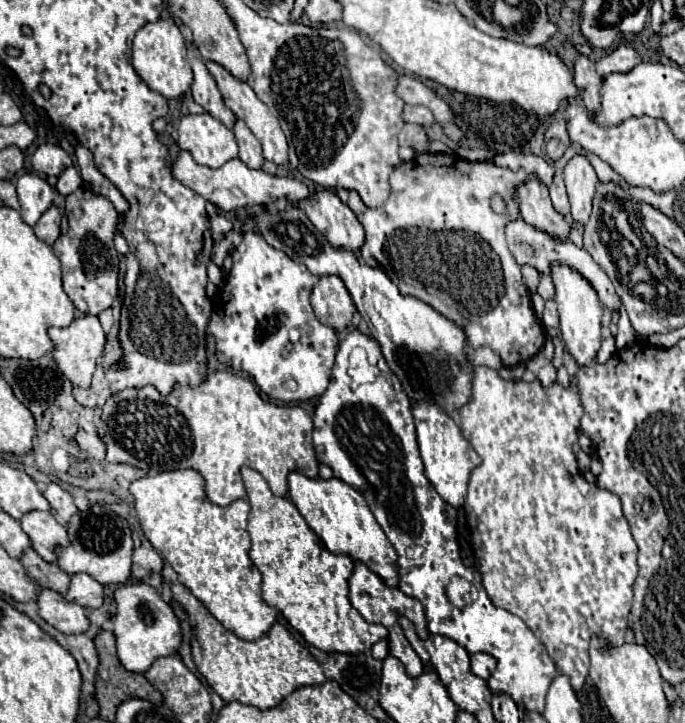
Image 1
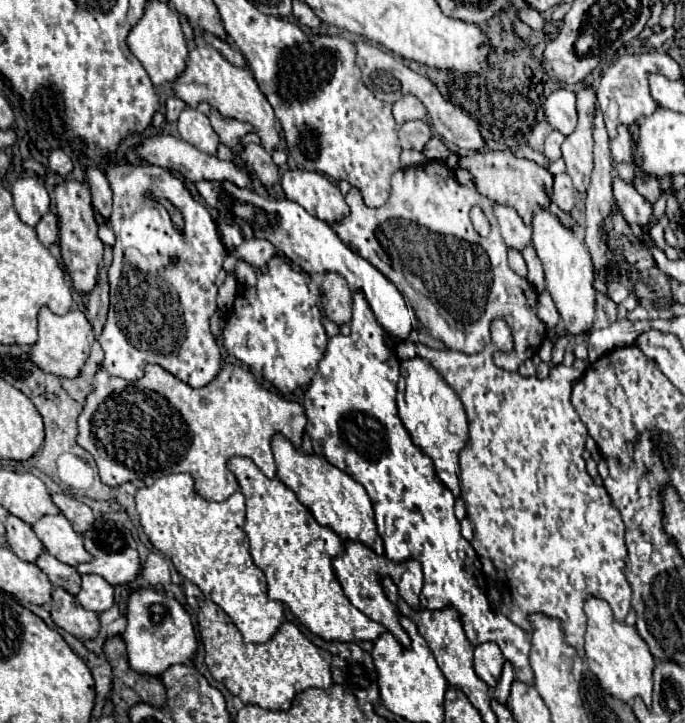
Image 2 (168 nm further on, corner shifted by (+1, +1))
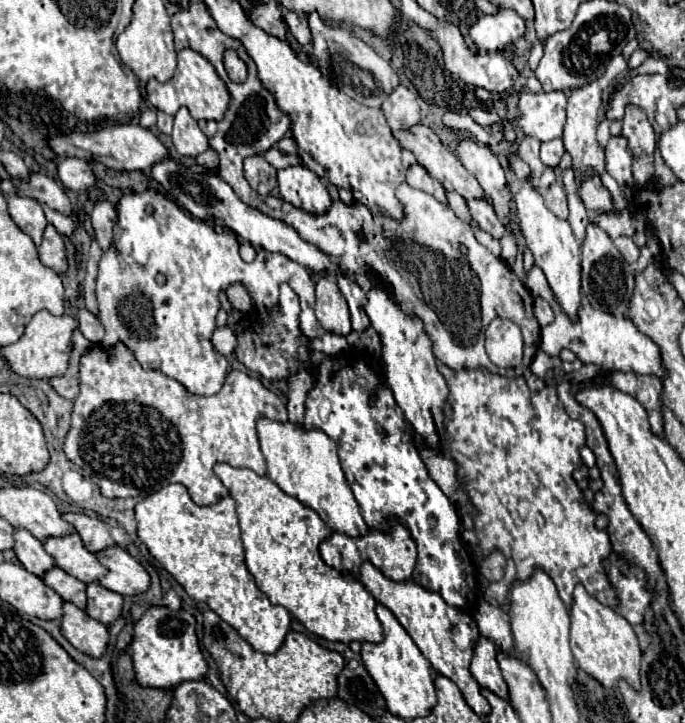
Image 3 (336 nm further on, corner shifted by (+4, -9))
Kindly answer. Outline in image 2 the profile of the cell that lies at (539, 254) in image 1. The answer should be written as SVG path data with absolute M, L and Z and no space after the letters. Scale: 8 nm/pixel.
M495 205L495 217L499 221L499 227L501 227L501 235L507 243L509 249L517 249L517 251L523 251L525 247L531 245L531 235L533 235L533 229L527 227L519 213L513 209L513 207L507 207L507 205Z

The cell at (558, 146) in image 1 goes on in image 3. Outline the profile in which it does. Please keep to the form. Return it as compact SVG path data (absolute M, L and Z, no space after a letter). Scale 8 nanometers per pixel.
M562 139L546 141L546 143L542 143L542 147L540 147L540 159L542 159L542 163L548 165L548 167L558 167L562 155L564 155Z

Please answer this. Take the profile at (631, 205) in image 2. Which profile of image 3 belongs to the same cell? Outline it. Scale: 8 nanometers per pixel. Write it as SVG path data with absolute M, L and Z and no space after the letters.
M586 175L586 179L580 181L578 195L590 215L596 213L612 213L612 197L608 189L600 183L598 175Z

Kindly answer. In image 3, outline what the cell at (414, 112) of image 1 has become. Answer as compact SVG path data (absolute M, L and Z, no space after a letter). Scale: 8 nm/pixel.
M400 83L386 97L386 103L382 103L380 109L392 131L408 129L408 127L420 123L420 107L418 107L416 95L404 83Z

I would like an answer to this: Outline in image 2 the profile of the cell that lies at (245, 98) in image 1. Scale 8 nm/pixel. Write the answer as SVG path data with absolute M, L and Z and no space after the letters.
M199 45L189 53L187 69L177 77L175 81L177 97L181 97L189 107L197 107L201 101L207 101L211 107L215 107L223 117L237 119L241 123L253 125L253 131L259 135L261 145L267 153L273 153L279 147L279 131L275 127L275 115L269 105L269 101L259 91L253 75L249 69L237 67L229 63L219 49L213 49L211 45Z

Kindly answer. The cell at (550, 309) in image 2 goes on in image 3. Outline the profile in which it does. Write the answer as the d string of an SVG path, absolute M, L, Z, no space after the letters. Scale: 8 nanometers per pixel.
M534 297L534 315L536 315L540 327L546 327L554 321L554 311L552 311L550 303L544 301L542 297Z

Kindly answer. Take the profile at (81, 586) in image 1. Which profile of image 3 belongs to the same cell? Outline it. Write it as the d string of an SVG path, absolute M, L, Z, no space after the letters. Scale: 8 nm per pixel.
M100 583L88 585L88 607L86 613L104 625L112 625L122 615L124 597L102 587Z

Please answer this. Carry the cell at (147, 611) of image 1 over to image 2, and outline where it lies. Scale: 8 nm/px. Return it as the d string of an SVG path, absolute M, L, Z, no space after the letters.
M137 589L127 599L127 629L123 633L127 659L133 671L161 675L175 663L191 663L197 649L197 639L189 613L165 593L155 589Z

